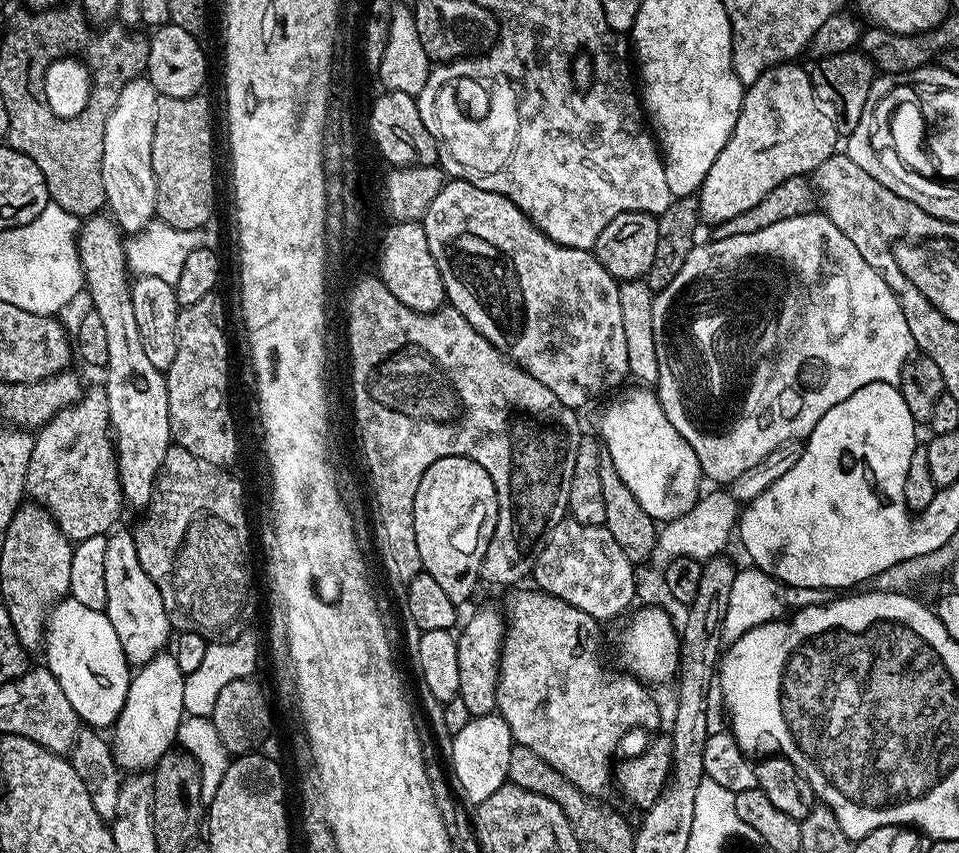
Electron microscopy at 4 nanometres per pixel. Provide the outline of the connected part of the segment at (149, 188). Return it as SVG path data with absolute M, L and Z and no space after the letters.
M141 74L127 82L118 97L117 105L109 114L105 124L105 144L102 146L102 186L105 188L107 207L114 217L121 233L141 232L156 216L156 179L152 169L152 143L156 125L156 87L148 81L147 75Z

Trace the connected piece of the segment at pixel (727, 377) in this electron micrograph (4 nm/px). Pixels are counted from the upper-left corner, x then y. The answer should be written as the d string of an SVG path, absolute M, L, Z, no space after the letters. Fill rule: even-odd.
M813 210L804 216L774 222L774 226L766 226L766 230L754 230L754 234L734 234L730 238L709 240L709 244L697 243L690 258L686 258L682 270L674 274L674 282L655 293L654 346L658 346L658 378L654 391L674 430L678 430L678 434L682 434L682 438L694 446L701 473L707 479L709 476L712 480L731 482L744 470L756 466L775 448L792 441L803 441L812 433L814 426L818 426L822 414L826 414L830 406L846 402L854 390L862 390L862 386L870 386L870 382L899 385L900 375L913 355L914 345L894 291L890 290L874 266L870 266L870 262L858 254L858 246L854 246L854 242L850 242L850 238L846 238L846 234L819 211Z

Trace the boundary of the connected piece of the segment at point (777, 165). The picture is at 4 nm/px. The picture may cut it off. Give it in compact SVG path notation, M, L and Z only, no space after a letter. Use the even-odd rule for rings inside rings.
M796 62L775 64L773 68L767 68L754 83L745 87L738 122L726 146L722 146L722 154L714 158L714 166L710 166L710 174L706 174L702 182L698 193L701 221L709 226L726 222L737 214L750 210L750 206L758 206L758 202L762 202L762 198L766 198L774 186L795 176L807 177L818 166L822 166L826 158L834 155L837 151L836 140L838 141L836 127L814 94L809 69L799 68Z

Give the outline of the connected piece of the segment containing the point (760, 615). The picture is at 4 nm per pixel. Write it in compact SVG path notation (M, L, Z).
M741 567L737 571L734 586L730 589L730 606L726 606L722 625L722 636L725 641L736 640L759 624L769 624L772 620L779 620L789 609L825 604L826 601L833 599L834 592L831 588L789 588L781 580L775 580L770 574L763 572L761 568L747 567Z

